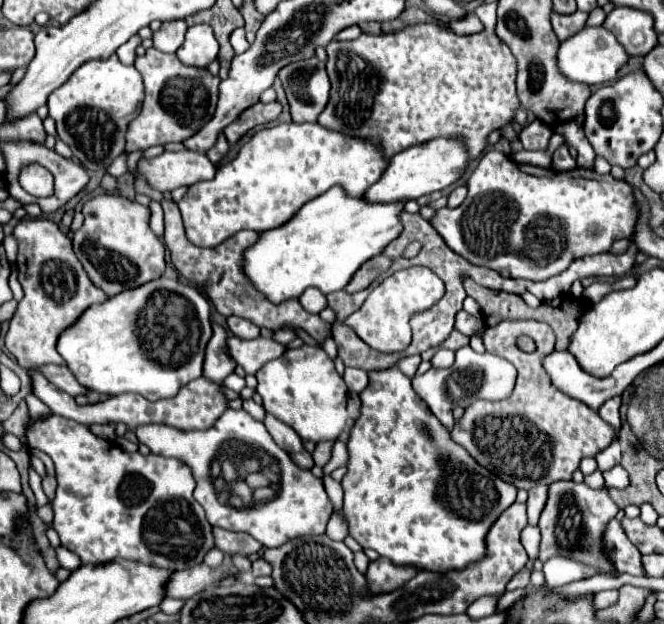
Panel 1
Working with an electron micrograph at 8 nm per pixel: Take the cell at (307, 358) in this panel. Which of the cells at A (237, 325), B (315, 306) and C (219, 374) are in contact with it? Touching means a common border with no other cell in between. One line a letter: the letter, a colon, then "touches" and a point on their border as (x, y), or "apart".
A: apart
B: apart
C: apart

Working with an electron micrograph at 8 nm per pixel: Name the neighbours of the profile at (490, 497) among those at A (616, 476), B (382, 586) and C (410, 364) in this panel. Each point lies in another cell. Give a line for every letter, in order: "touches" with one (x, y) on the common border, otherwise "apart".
A: apart
B: touches (397, 564)
C: touches (403, 372)

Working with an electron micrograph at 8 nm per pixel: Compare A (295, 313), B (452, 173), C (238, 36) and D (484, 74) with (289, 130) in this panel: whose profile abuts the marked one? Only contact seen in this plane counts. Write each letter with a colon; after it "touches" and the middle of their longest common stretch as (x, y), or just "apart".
A: touches (207, 247)
B: touches (378, 179)
C: apart
D: touches (354, 137)

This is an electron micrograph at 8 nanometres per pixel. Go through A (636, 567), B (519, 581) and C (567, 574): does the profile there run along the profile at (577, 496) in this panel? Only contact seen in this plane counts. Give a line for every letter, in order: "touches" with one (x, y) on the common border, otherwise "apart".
A: touches (606, 549)
B: apart
C: touches (572, 559)

